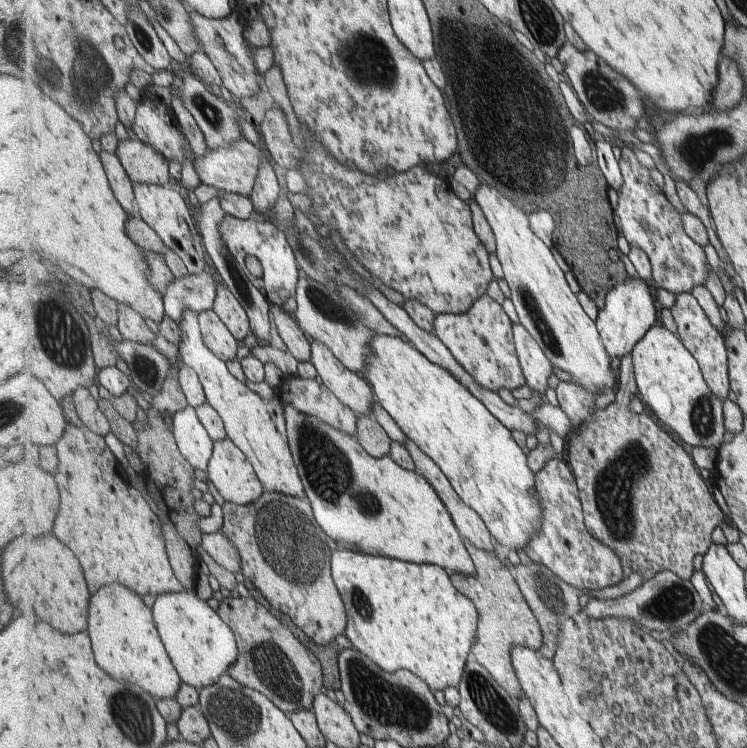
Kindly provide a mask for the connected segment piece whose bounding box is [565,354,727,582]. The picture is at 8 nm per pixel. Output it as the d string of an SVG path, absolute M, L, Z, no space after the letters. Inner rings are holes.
M627 355L619 365L613 398L598 408L577 435L569 436L572 442L565 453L579 485L587 528L623 560L630 561L632 570L641 573L645 582L663 571L673 571L681 578L691 580L695 574L695 558L707 554L713 544L711 534L721 522L727 521L727 517L719 508L709 482L699 473L692 454L651 416L633 412L633 396L639 398L640 394L633 355Z

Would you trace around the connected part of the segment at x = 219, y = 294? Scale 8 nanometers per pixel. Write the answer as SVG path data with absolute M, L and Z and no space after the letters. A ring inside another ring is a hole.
M227 285L217 286L213 309L218 312L219 318L225 322L237 339L245 340L249 334L252 334L247 309Z

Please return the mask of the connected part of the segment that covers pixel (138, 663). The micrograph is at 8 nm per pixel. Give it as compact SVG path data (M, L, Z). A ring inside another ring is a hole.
M119 584L101 588L91 598L89 636L99 666L115 680L129 680L135 684L137 678L137 684L157 700L176 698L183 680L156 627L150 600Z

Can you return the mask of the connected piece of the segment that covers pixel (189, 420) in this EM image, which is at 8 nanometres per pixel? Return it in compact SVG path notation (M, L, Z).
M195 407L174 413L171 430L183 456L198 470L208 472L211 457L214 455L214 440L203 426Z

